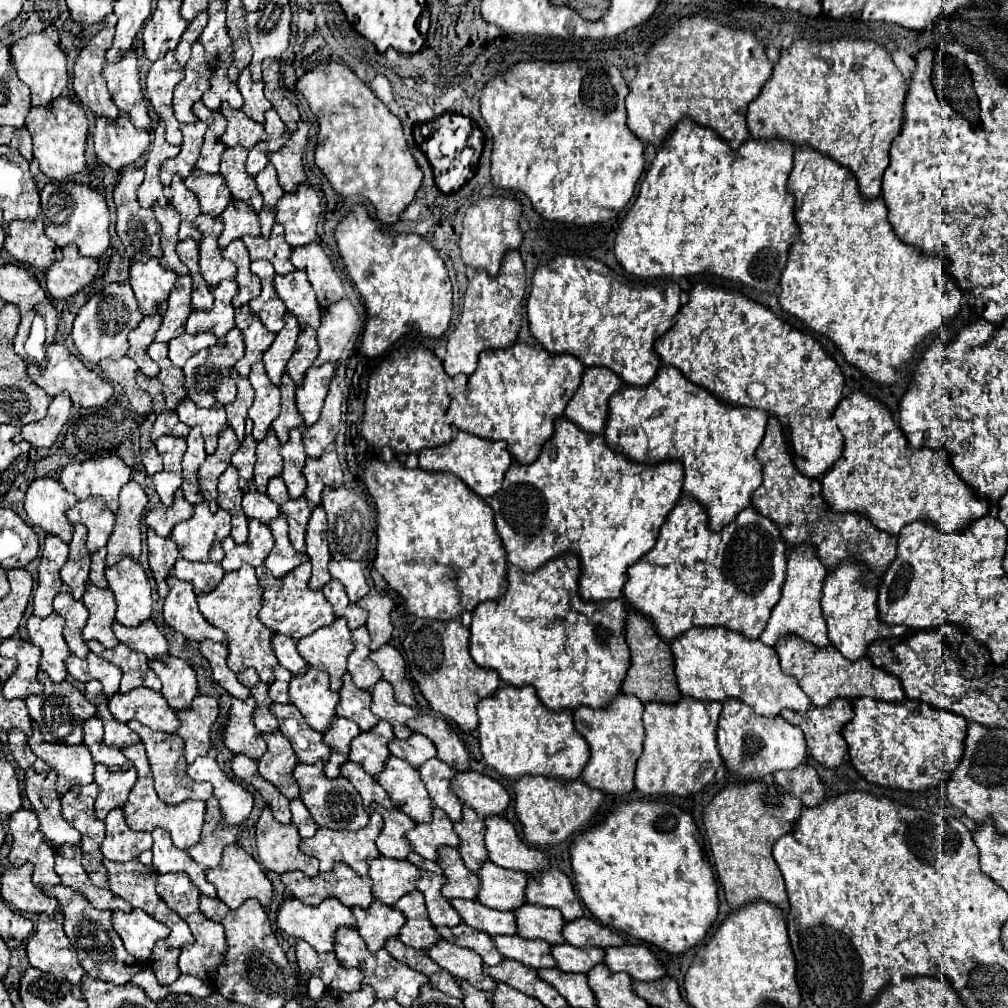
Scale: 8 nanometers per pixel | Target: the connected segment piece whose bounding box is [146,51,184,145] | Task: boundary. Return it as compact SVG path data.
M172 51L172 53L166 53L160 61L154 61L148 71L148 77L146 77L146 97L154 105L160 119L164 119L166 141L172 145L182 143L180 123L176 121L174 109L172 109L172 91L174 91L176 83L180 83L184 79L182 69L184 67L180 67L176 63L176 55Z

